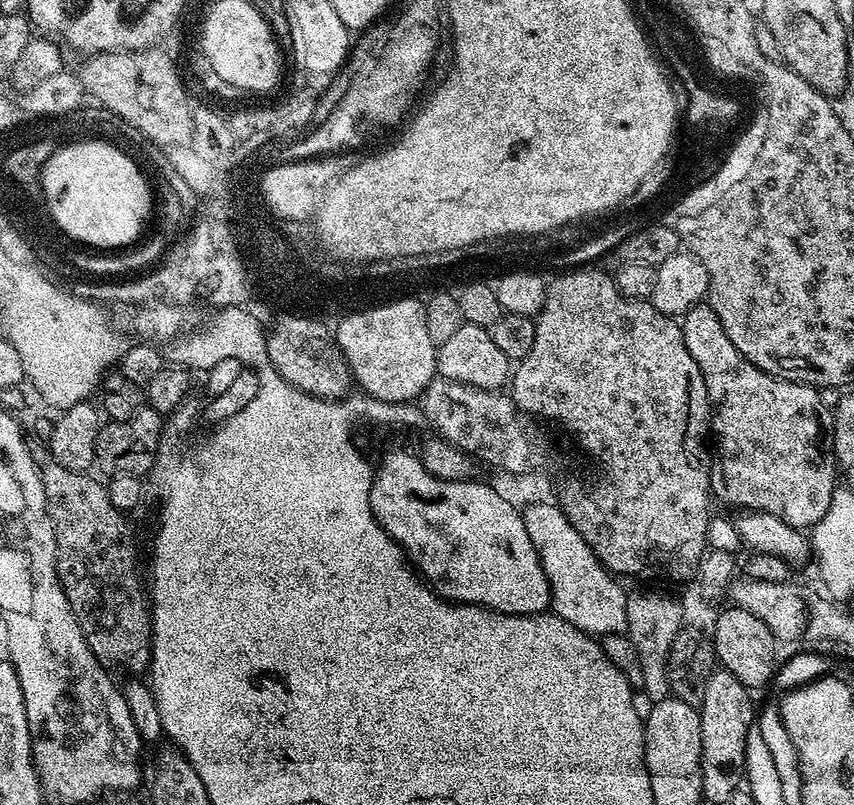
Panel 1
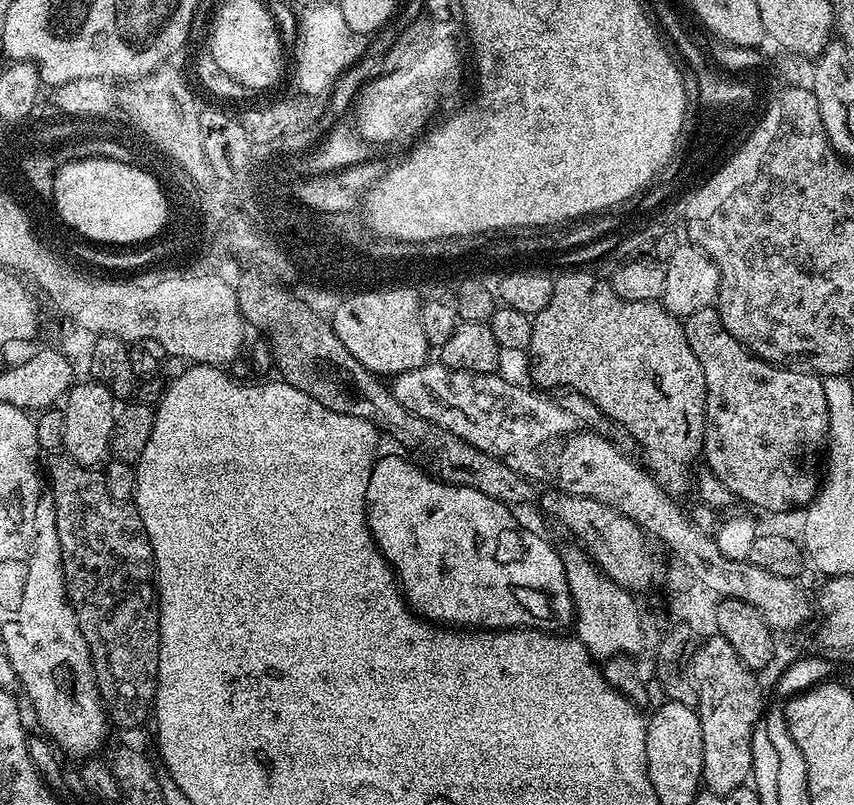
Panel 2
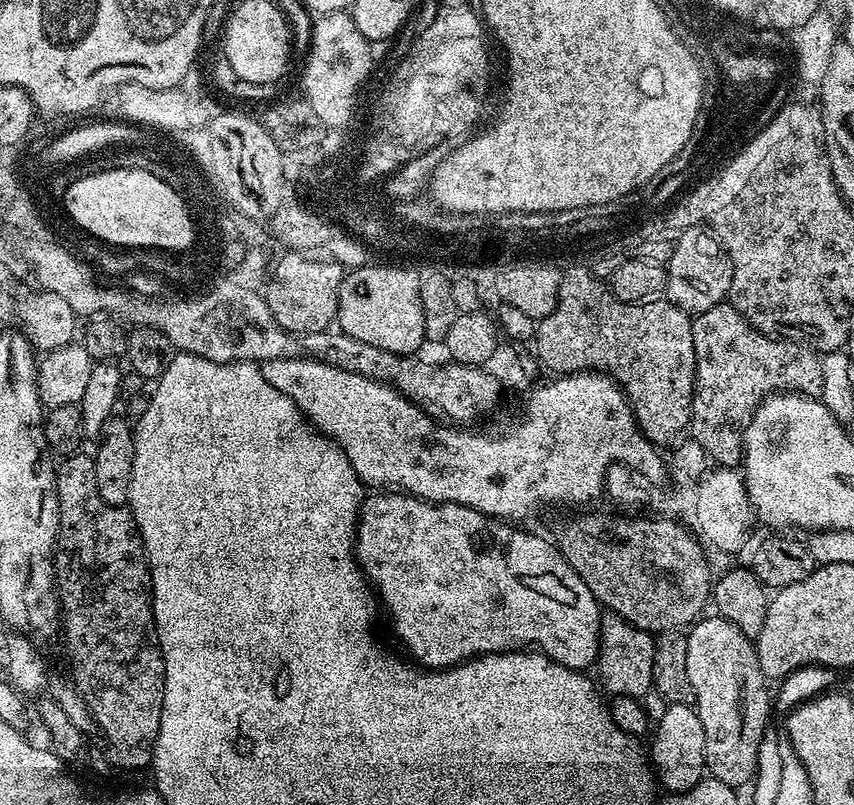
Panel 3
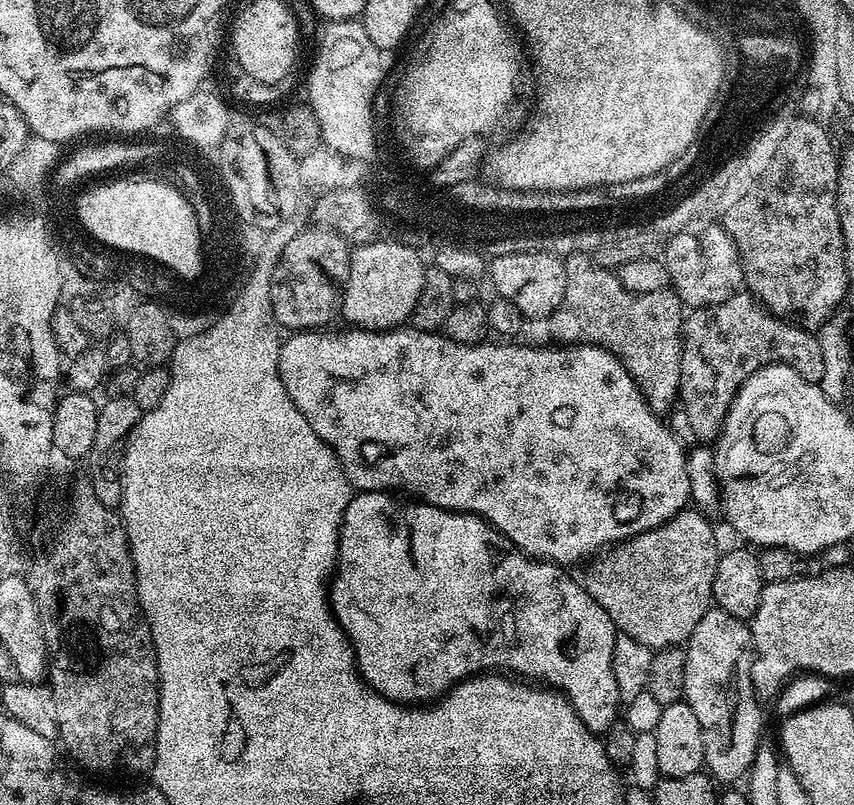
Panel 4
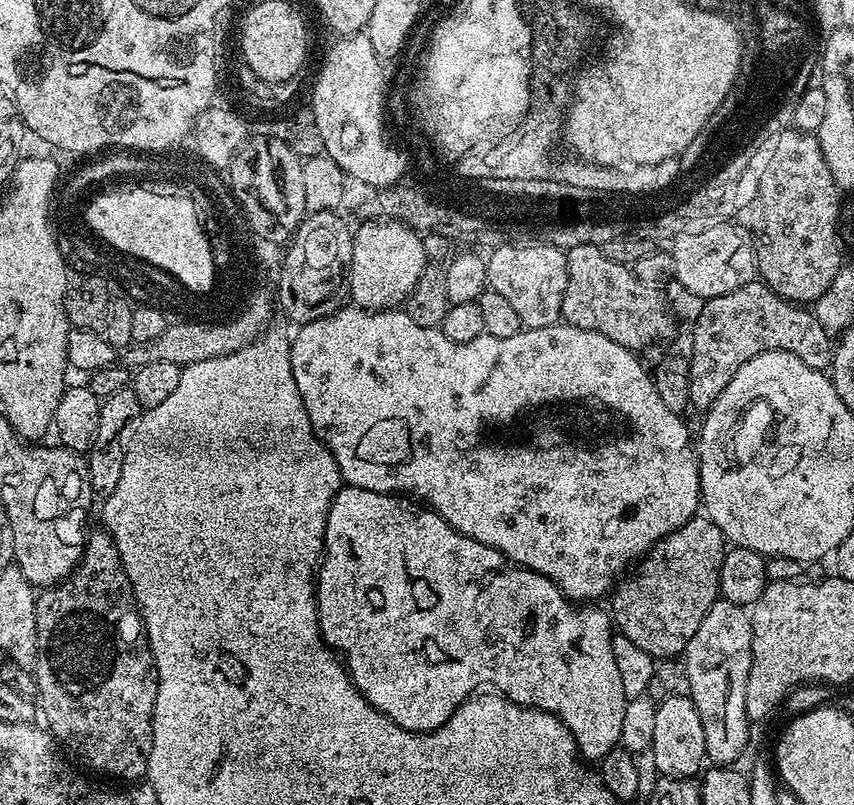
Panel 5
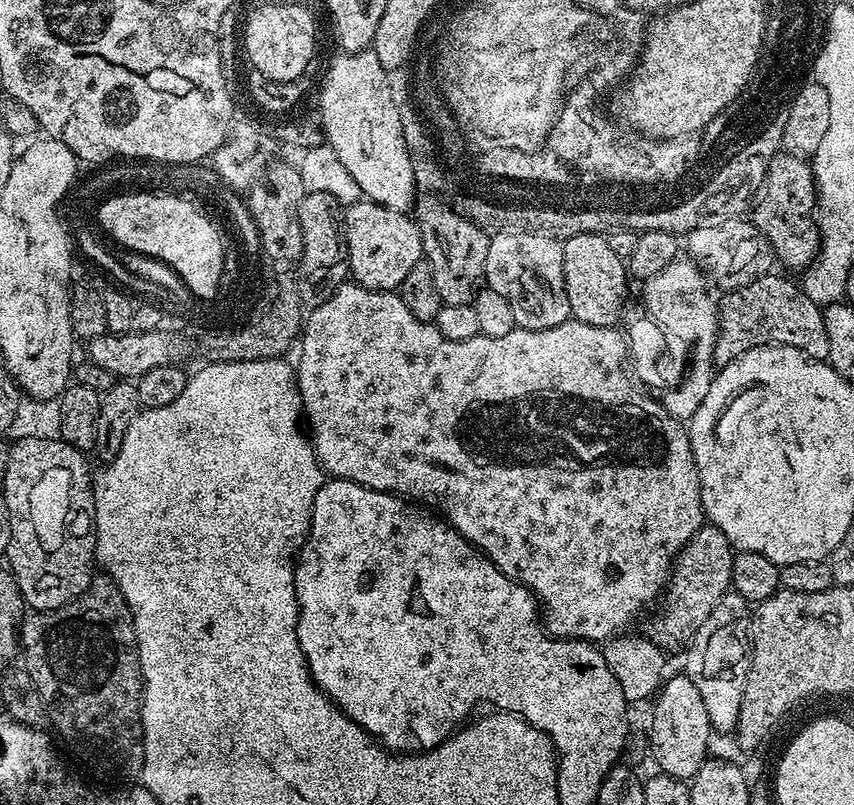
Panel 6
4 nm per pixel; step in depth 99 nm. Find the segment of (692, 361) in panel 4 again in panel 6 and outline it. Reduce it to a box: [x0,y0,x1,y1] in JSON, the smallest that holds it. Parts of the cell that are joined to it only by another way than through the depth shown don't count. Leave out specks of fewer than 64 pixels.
[712,274,830,366]

